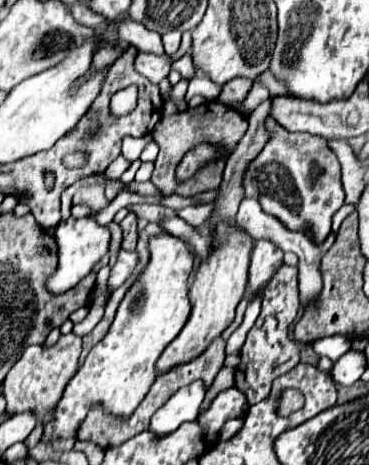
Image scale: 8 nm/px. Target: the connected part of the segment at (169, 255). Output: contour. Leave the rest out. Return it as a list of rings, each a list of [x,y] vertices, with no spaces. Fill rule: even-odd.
[[[172,235],[150,239],[150,265],[122,299],[108,335],[88,353],[78,373],[68,381],[52,421],[44,427],[44,443],[74,437],[94,405],[102,405],[106,413],[122,419],[134,413],[156,379],[156,359],[180,333],[190,315],[188,277],[192,271],[194,265],[188,243]]]

